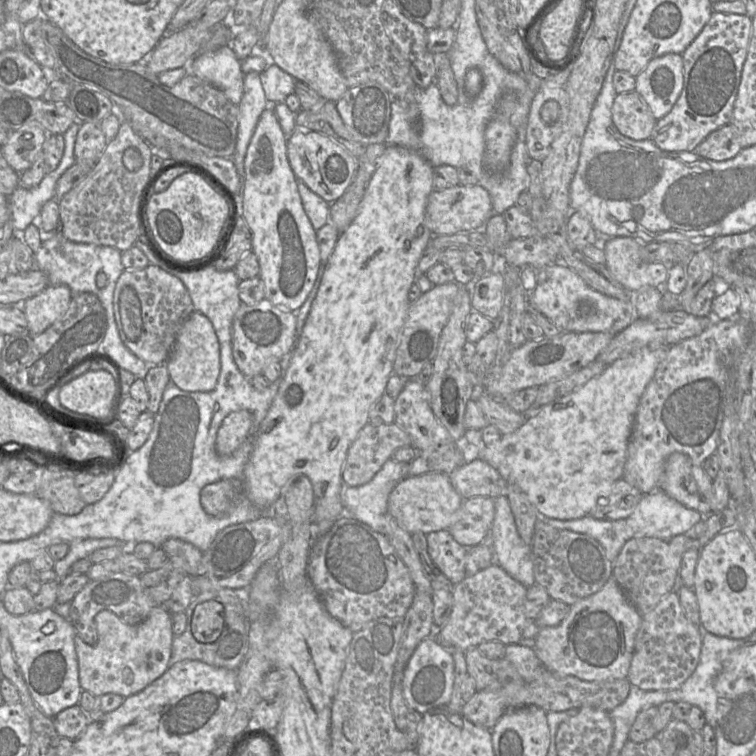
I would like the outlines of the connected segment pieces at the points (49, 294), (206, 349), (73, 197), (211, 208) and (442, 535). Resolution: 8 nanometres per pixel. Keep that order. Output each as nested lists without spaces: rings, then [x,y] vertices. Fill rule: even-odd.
[[[49,285],[36,296],[27,299],[22,309],[28,322],[28,333],[36,336],[57,322],[68,309],[71,290],[65,285]]]
[[[193,311],[180,326],[170,356],[165,363],[170,380],[184,391],[212,391],[220,374],[220,345],[212,322]]]
[[[123,121],[116,137],[109,141],[105,150],[89,174],[58,202],[62,235],[69,241],[83,244],[110,246],[123,252],[132,246],[140,236],[137,220],[137,204],[140,192],[151,175],[153,148]]]
[[[191,172],[174,177],[163,191],[150,197],[146,208],[153,240],[167,255],[178,261],[207,254],[218,237],[227,213],[228,206],[223,196],[201,176]]]
[[[448,530],[426,534],[428,553],[434,564],[453,584],[466,577],[467,548],[459,544]]]

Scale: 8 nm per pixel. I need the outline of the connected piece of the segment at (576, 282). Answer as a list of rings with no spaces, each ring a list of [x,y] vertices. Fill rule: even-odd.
[[[560,258],[555,264],[538,270],[536,287],[528,295],[528,302],[562,332],[608,332],[616,335],[638,318],[629,296],[626,299],[617,299],[592,289]]]

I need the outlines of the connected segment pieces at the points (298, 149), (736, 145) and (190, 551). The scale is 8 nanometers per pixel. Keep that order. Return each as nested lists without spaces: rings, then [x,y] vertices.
[[[296,126],[294,133],[287,138],[287,157],[296,178],[302,180],[315,194],[330,204],[345,193],[358,170],[358,161],[344,146],[323,133],[302,126]]]
[[[727,124],[710,133],[693,152],[706,159],[725,161],[736,156],[742,149],[737,129]]]
[[[170,538],[161,548],[169,557],[169,561],[180,567],[189,576],[200,577],[199,567],[202,563],[203,552],[186,541]]]

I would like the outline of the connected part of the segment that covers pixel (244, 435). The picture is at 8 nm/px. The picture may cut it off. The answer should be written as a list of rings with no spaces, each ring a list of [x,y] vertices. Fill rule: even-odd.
[[[248,410],[229,413],[217,432],[216,451],[220,456],[228,456],[251,438],[256,429],[254,418]]]

